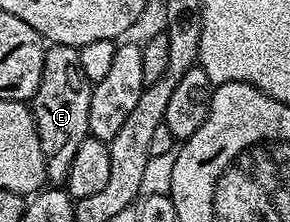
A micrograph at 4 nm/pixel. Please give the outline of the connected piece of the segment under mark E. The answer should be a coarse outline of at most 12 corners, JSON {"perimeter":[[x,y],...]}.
{"perimeter":[[49,44],[31,111],[45,179],[64,185],[89,136],[78,49]]}

